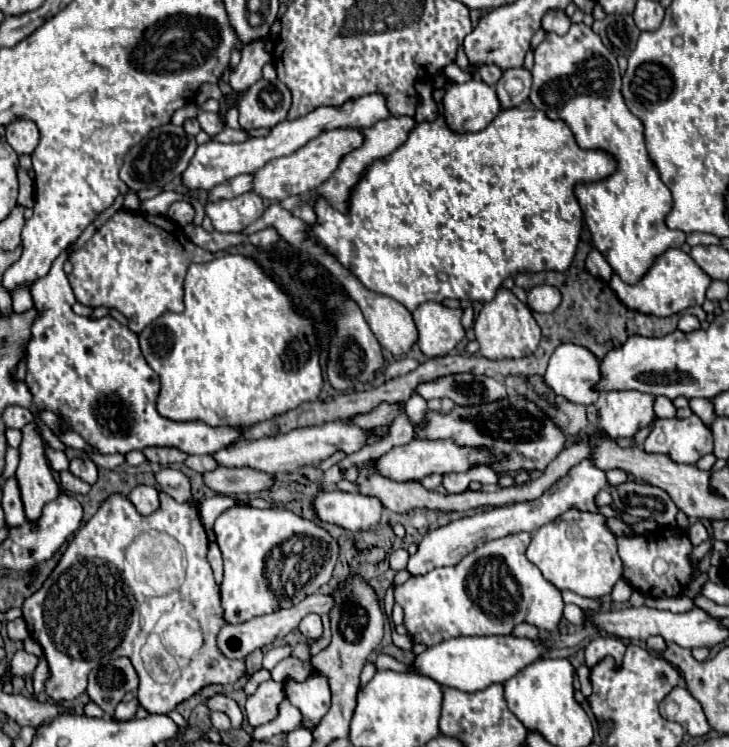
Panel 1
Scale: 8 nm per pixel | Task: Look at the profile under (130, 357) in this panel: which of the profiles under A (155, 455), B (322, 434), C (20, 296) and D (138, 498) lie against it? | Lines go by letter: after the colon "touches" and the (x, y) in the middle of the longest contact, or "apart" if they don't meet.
A: touches (168, 446)
B: touches (225, 447)
C: touches (31, 297)
D: apart

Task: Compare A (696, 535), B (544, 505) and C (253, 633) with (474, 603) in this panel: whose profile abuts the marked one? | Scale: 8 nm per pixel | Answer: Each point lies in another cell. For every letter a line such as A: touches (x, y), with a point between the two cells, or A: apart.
A: apart
B: touches (471, 551)
C: apart

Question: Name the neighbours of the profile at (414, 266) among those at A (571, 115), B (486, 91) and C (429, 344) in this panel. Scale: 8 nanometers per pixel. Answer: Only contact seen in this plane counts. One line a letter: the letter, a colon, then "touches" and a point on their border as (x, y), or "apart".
A: touches (582, 149)
B: touches (466, 131)
C: touches (426, 301)

